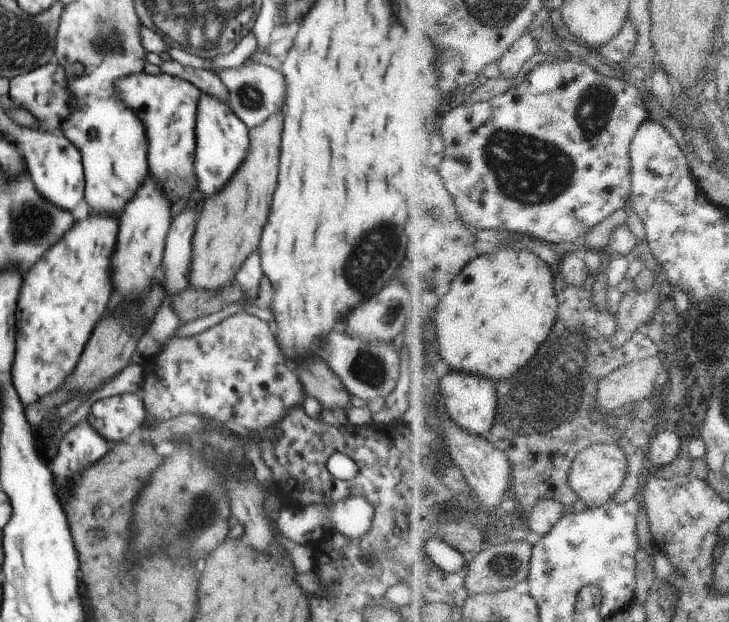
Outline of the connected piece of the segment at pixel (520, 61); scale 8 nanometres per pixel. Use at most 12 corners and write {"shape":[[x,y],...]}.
{"shape":[[524,35],[499,60],[502,78],[513,80],[539,51]]}

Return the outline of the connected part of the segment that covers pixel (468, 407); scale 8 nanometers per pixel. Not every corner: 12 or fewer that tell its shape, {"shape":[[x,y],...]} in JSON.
{"shape":[[449,370],[441,388],[451,417],[489,435],[497,421],[498,383]]}

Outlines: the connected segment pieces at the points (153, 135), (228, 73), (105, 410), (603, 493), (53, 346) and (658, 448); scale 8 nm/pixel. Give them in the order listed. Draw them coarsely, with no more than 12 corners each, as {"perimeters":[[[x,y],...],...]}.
{"perimeters":[[[174,75],[119,78],[170,200],[197,186],[201,90]],[[179,48],[184,66],[219,74],[230,108],[248,129],[284,104],[284,76],[261,63],[236,68]],[[139,393],[96,401],[88,422],[108,442],[145,426]],[[618,443],[585,448],[570,482],[586,509],[614,499],[628,476]],[[88,216],[24,276],[24,406],[64,384],[104,316],[116,220]],[[677,432],[657,435],[649,454],[651,471],[670,466],[682,456]]]}

